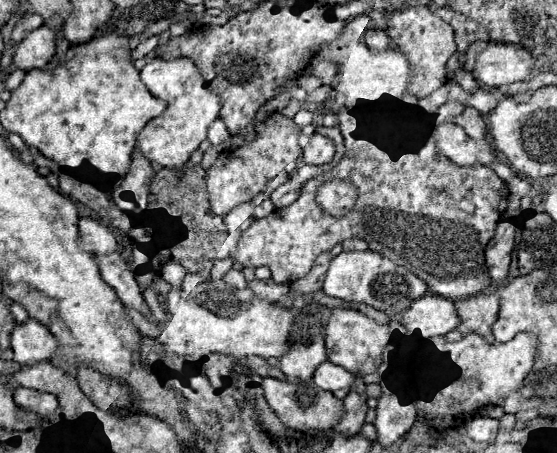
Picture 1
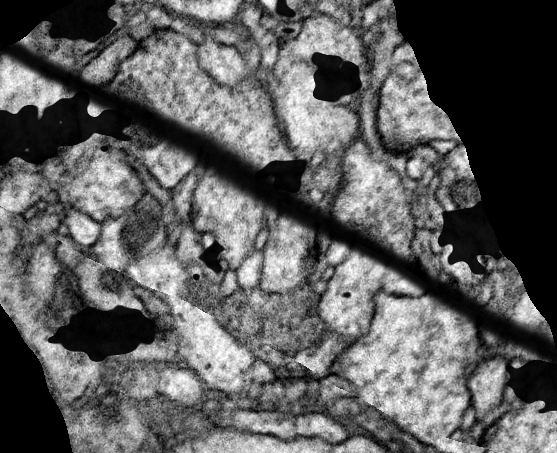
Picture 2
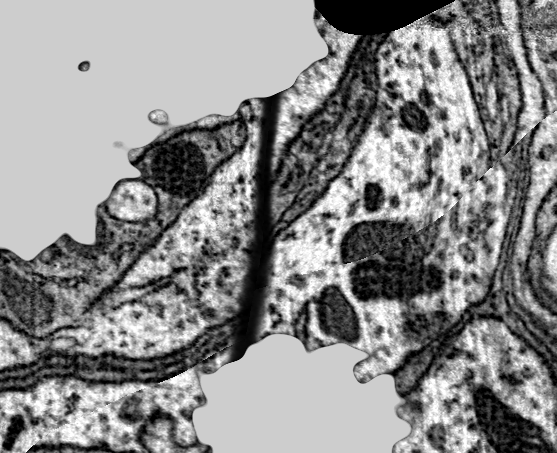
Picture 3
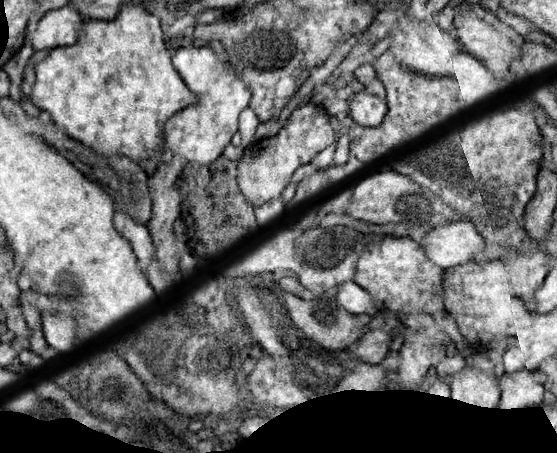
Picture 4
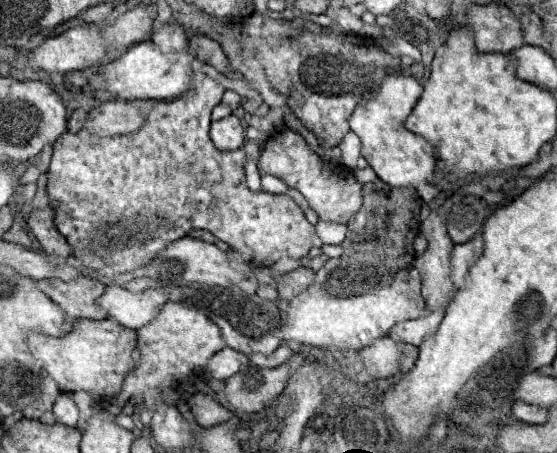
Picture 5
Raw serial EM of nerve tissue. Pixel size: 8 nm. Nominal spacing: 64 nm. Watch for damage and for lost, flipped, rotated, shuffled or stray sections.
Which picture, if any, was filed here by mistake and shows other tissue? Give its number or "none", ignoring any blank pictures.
3

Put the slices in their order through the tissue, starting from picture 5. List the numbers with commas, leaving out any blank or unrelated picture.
5, 4, 2, 1

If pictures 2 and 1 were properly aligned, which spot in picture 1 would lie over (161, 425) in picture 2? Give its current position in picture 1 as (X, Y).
(155, 406)

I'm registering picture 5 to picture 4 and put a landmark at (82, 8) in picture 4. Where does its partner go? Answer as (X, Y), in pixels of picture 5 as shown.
(508, 44)

